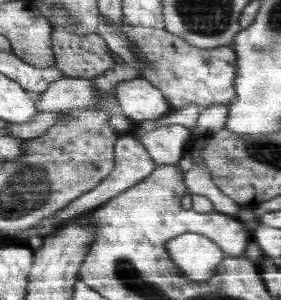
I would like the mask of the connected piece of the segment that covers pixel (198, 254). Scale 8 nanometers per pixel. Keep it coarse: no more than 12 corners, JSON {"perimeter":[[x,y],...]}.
{"perimeter":[[204,235],[168,244],[188,280],[213,277],[228,255]]}

